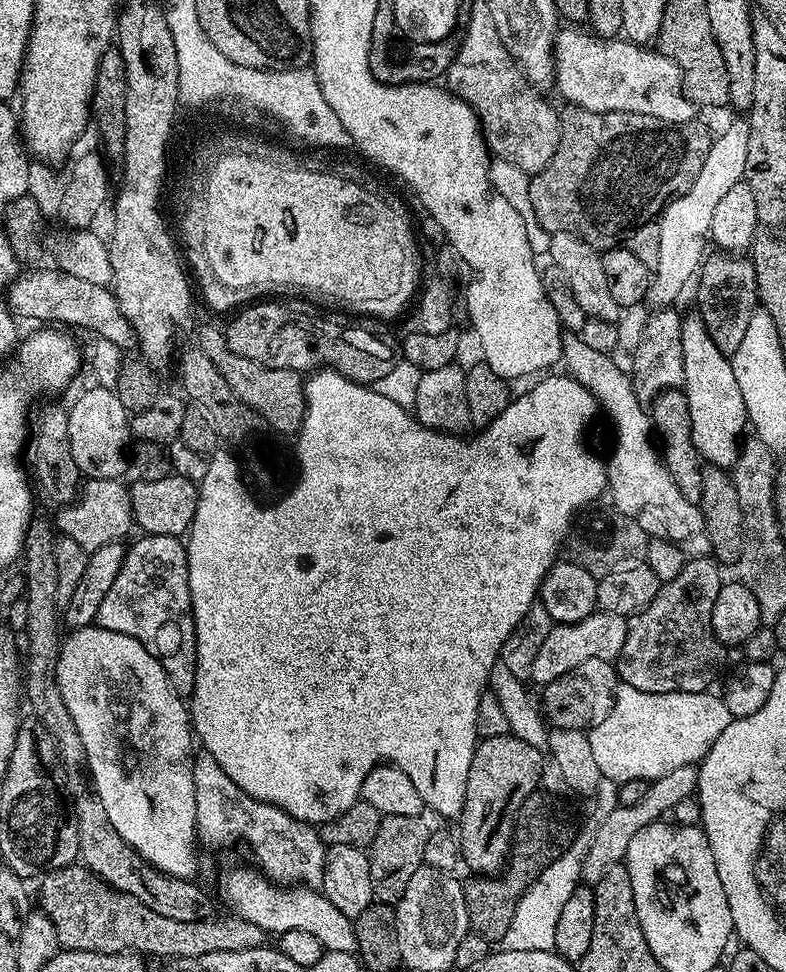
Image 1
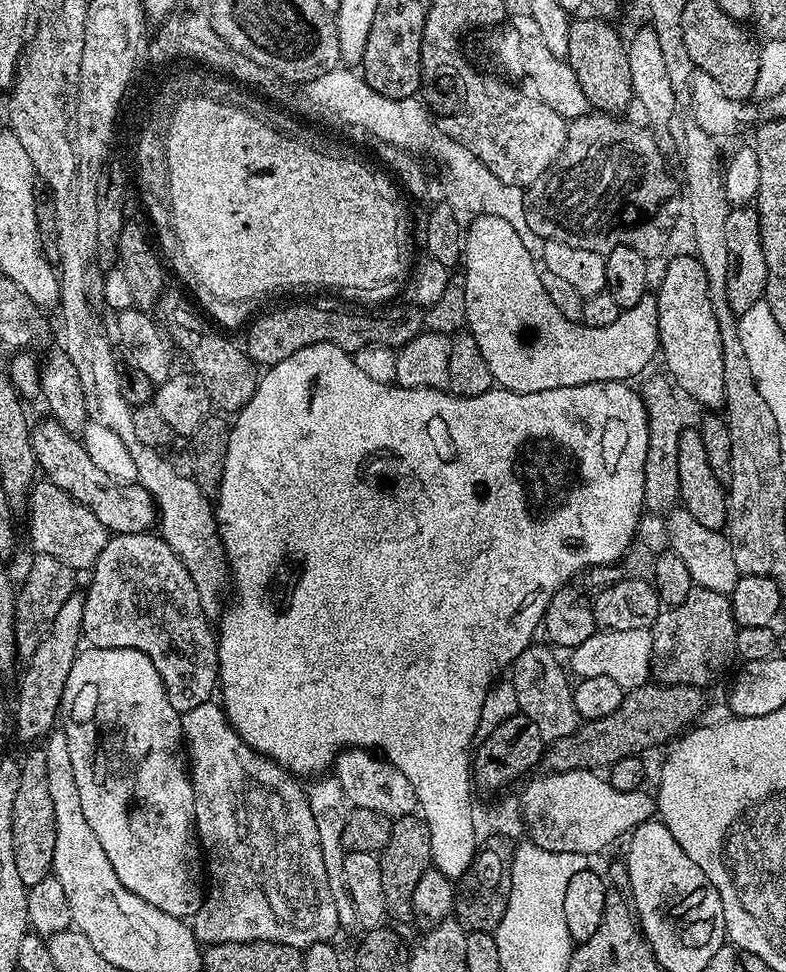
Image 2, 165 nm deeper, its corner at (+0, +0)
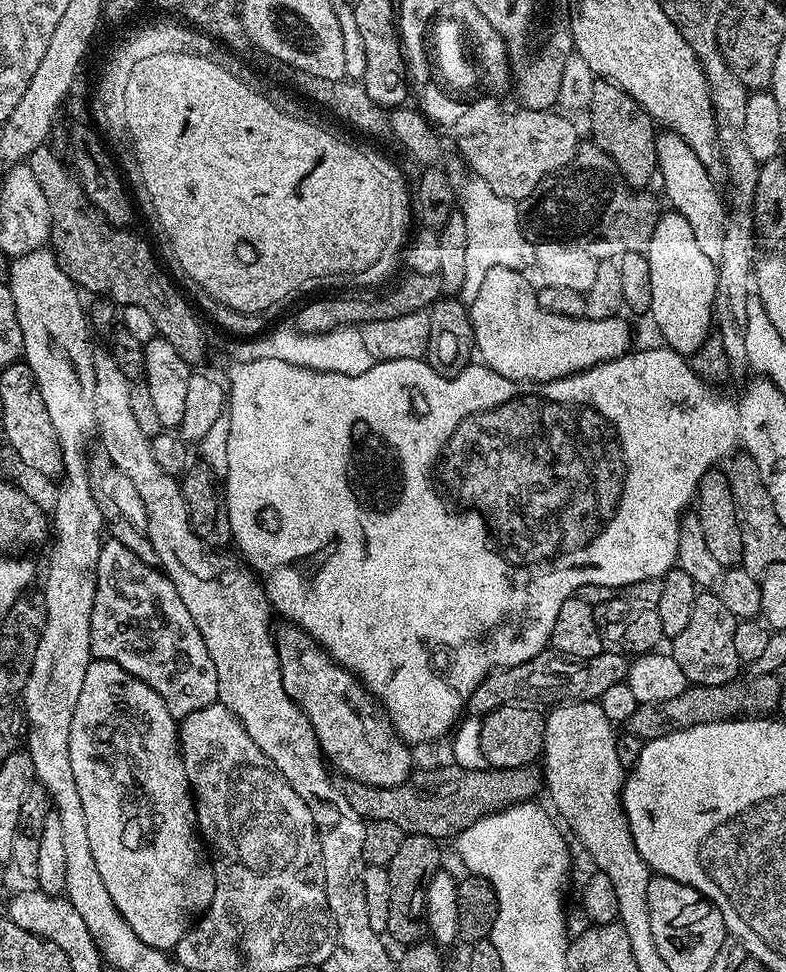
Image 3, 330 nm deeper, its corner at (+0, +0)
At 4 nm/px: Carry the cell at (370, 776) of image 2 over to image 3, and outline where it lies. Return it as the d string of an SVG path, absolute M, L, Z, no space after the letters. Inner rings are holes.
M294 623L281 625L274 635L282 686L286 686L286 694L300 705L310 726L314 726L325 761L337 773L349 776L349 781L372 787L398 786L409 780L414 771L413 749L396 733L387 711L380 707L376 697L352 672L336 663L313 636Z

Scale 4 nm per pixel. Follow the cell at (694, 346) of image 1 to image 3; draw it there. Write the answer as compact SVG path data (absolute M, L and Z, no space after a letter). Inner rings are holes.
M668 210L661 215L660 221L654 226L654 234L650 234L650 242L646 249L650 262L650 286L652 287L652 311L650 319L656 323L660 336L667 347L688 358L696 352L708 334L713 331L714 321L712 307L714 306L714 290L716 289L717 261L706 258L704 251L697 245L697 239L690 230L690 225L682 214Z

